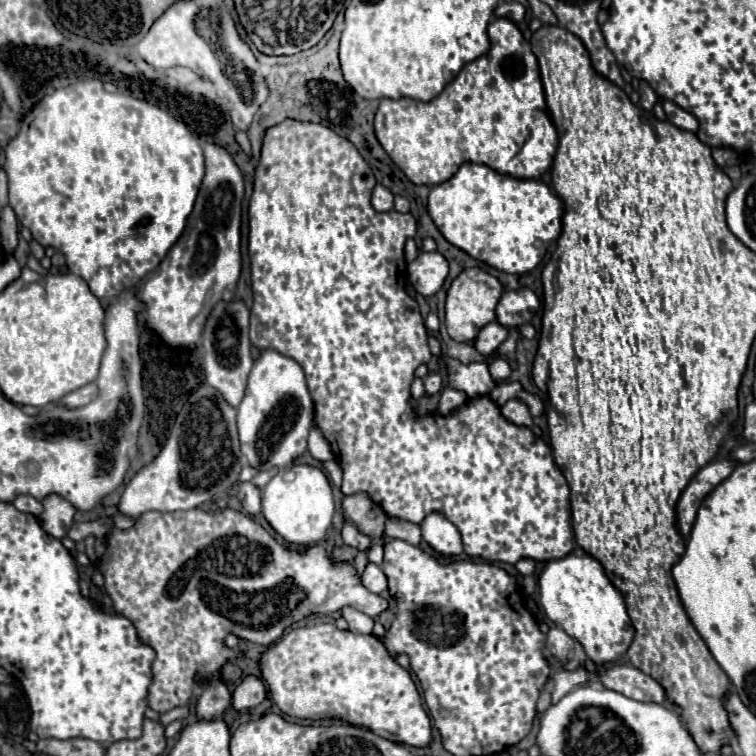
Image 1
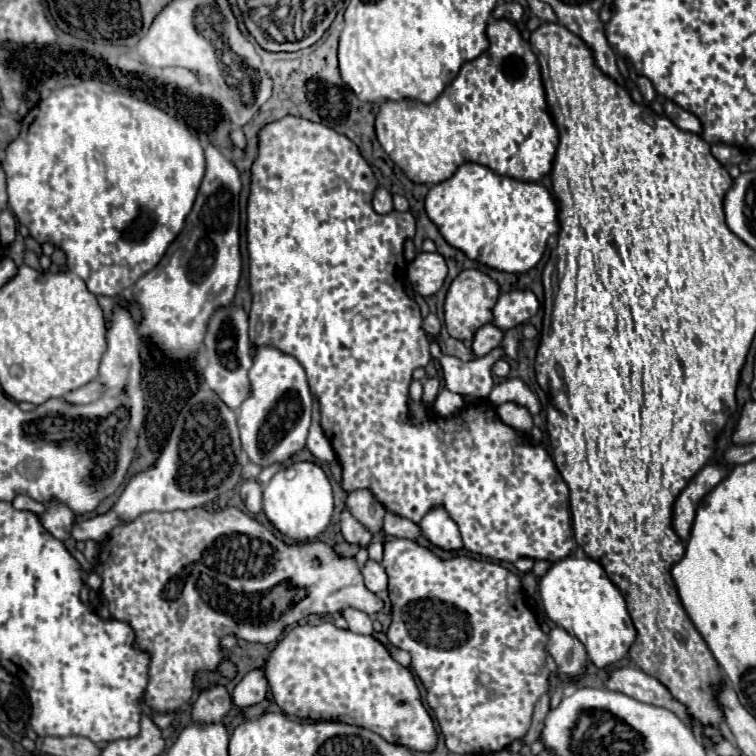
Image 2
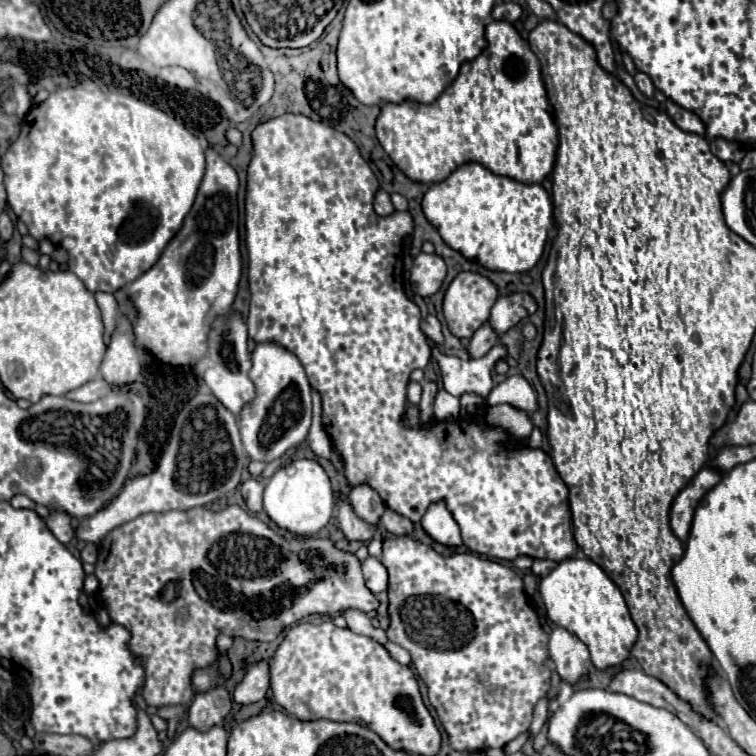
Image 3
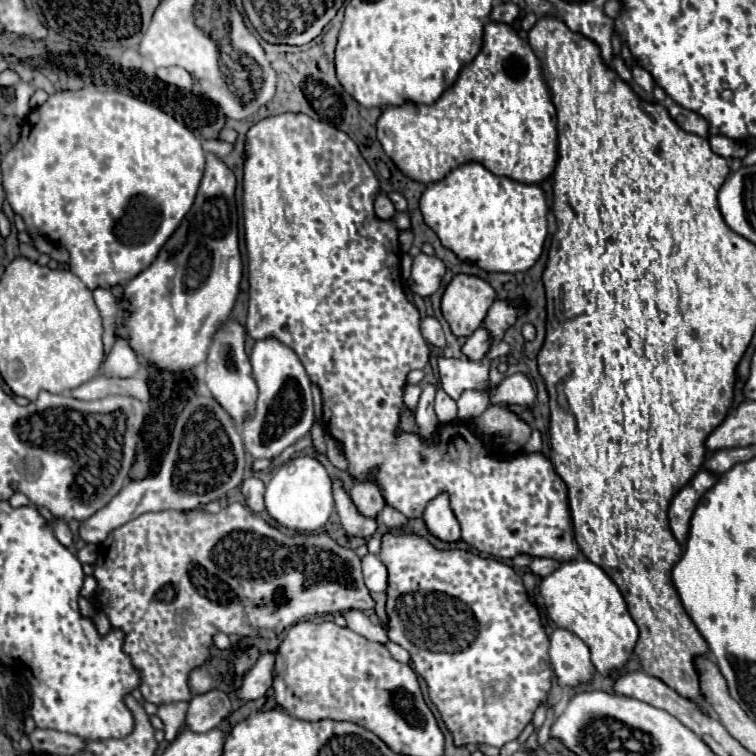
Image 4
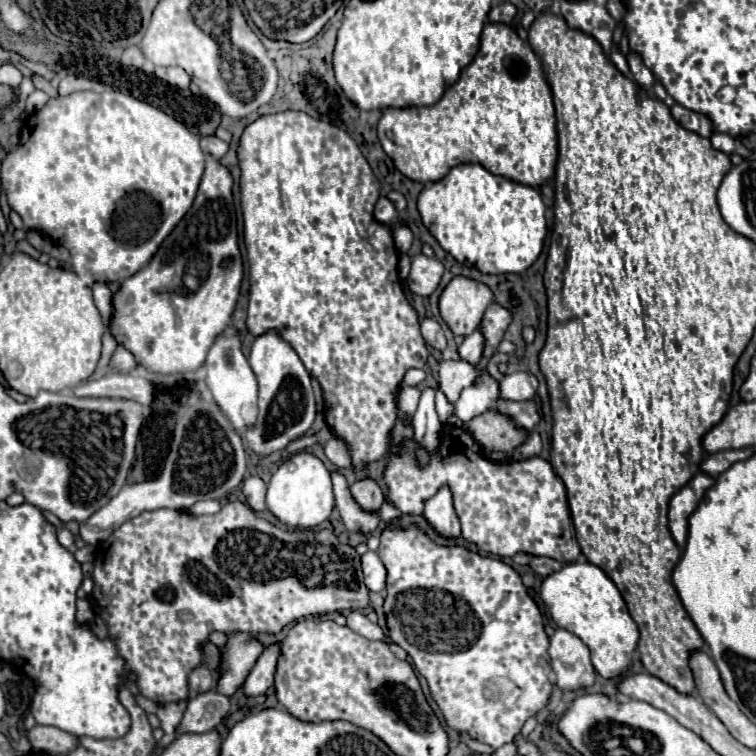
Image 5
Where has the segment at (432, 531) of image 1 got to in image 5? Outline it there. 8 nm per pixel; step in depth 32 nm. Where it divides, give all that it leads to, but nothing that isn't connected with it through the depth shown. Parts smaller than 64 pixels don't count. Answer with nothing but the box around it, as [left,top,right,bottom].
[424,488,460,538]

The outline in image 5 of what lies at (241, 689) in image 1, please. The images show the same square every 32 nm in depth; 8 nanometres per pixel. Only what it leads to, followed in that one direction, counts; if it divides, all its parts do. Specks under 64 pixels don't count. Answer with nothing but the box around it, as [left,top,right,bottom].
[242,644,280,696]

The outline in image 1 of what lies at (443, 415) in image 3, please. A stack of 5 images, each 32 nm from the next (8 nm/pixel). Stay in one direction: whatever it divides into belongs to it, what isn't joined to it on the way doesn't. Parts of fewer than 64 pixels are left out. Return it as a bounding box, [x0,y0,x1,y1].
[438,386,468,412]

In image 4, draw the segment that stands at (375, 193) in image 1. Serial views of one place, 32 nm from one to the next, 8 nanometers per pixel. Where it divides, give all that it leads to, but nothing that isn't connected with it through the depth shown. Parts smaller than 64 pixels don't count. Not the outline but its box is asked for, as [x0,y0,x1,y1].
[374,192,396,220]

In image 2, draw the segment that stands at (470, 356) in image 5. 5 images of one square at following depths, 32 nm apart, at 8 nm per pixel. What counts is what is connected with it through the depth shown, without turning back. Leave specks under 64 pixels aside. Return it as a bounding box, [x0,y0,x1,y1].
[472,324,504,356]

